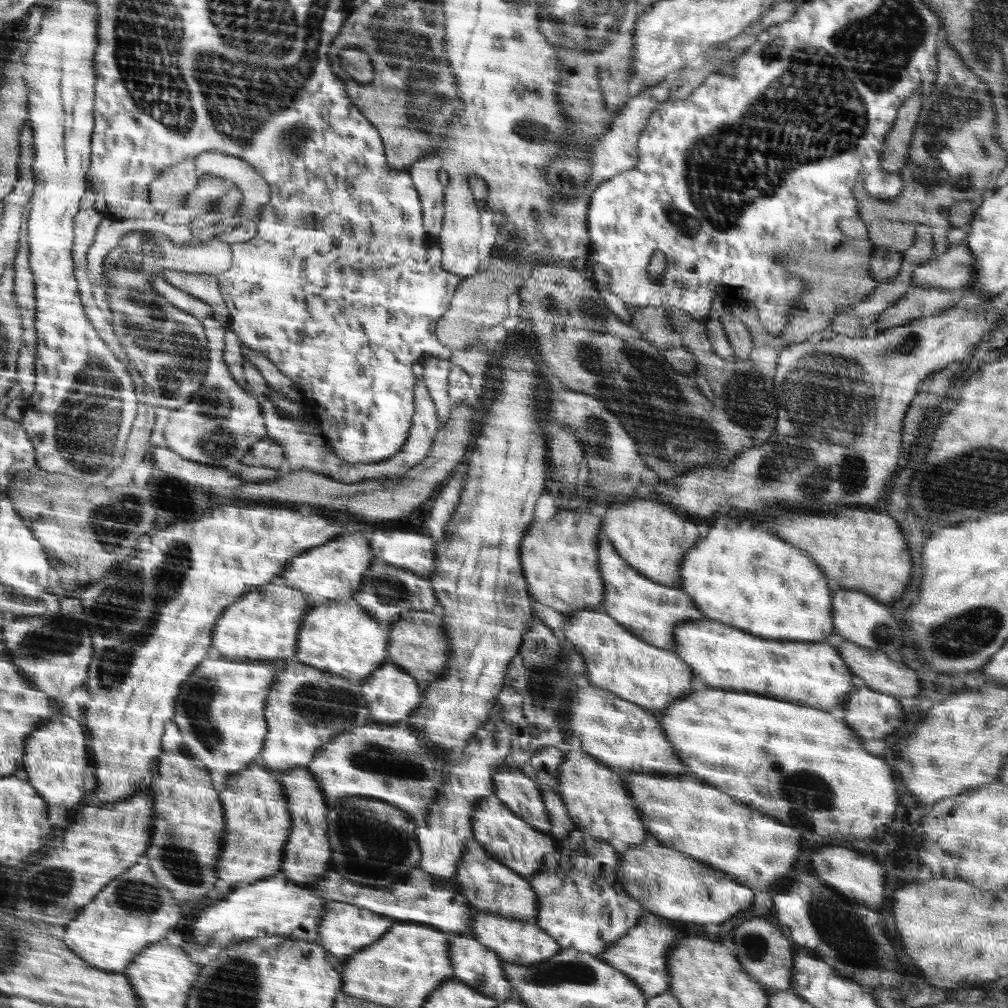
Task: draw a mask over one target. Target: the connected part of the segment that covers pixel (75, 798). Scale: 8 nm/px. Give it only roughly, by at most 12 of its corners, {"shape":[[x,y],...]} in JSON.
{"shape":[[58,715],[26,743],[48,802],[80,806],[93,770],[82,718]]}

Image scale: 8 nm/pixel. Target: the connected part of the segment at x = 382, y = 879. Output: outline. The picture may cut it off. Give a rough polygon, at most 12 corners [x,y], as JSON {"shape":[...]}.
{"shape":[[368,797],[328,802],[332,869],[395,887],[420,864],[414,822]]}

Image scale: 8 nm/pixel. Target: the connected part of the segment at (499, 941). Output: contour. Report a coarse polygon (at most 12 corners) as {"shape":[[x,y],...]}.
{"shape":[[474,910],[470,936],[502,958],[536,965],[562,946],[535,922]]}

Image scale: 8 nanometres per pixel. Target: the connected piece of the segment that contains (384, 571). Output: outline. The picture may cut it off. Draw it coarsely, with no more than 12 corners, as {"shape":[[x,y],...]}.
{"shape":[[372,562],[354,599],[383,624],[439,611],[433,582]]}

